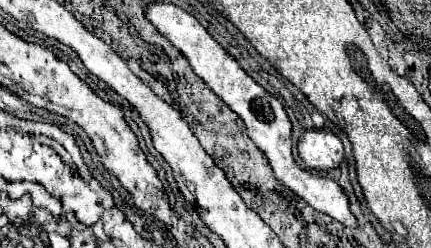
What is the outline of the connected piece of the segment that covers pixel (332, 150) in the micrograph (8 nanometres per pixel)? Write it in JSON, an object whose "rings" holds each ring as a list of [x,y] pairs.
{"rings":[[[308,129],[298,139],[298,155],[306,167],[328,171],[342,163],[344,149],[330,129]]]}

